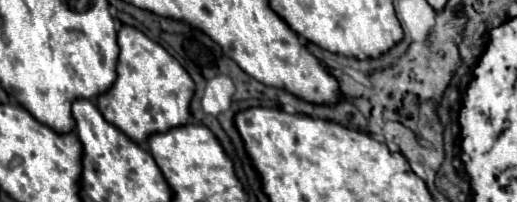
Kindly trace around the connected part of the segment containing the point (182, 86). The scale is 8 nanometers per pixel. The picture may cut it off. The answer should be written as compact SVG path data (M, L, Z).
M122 24L122 28L118 30L118 48L118 78L112 88L100 94L96 100L102 116L134 142L144 142L146 134L166 130L166 126L186 124L190 116L194 82L178 64L178 60L138 28L128 24Z

